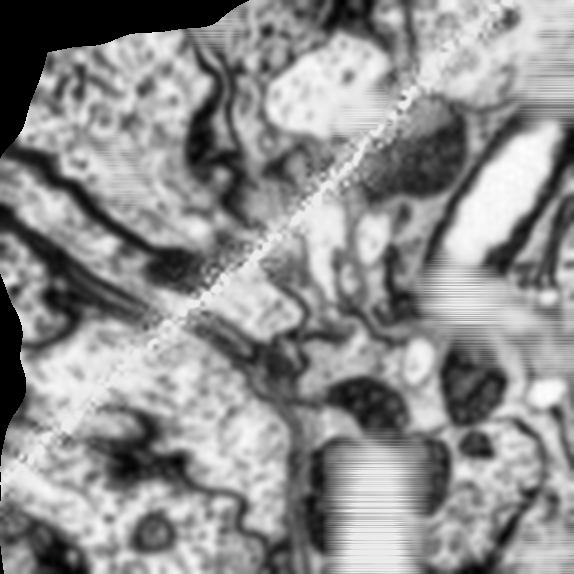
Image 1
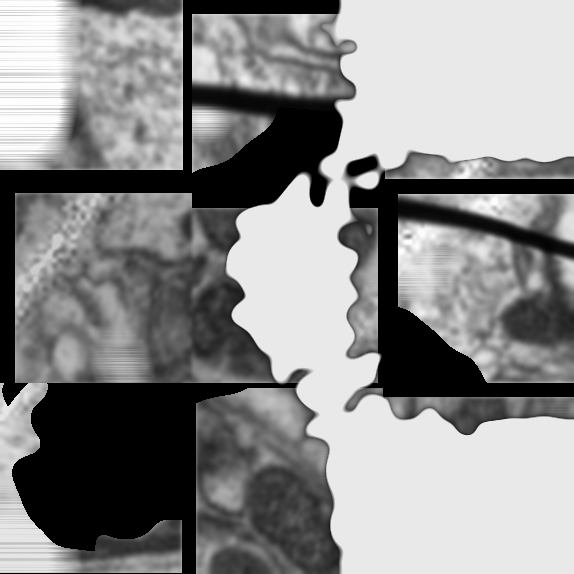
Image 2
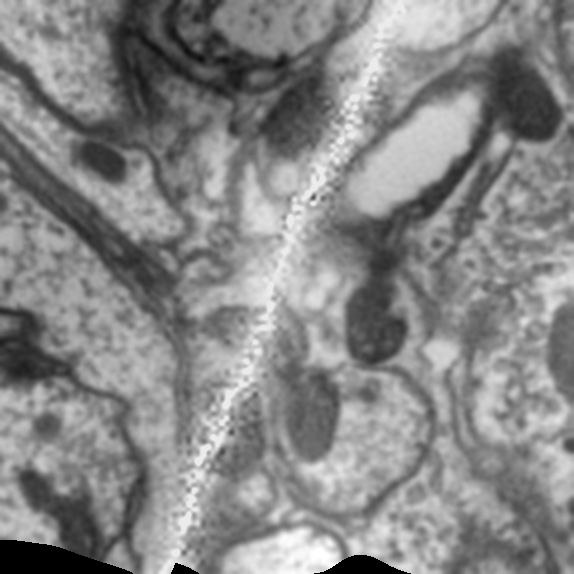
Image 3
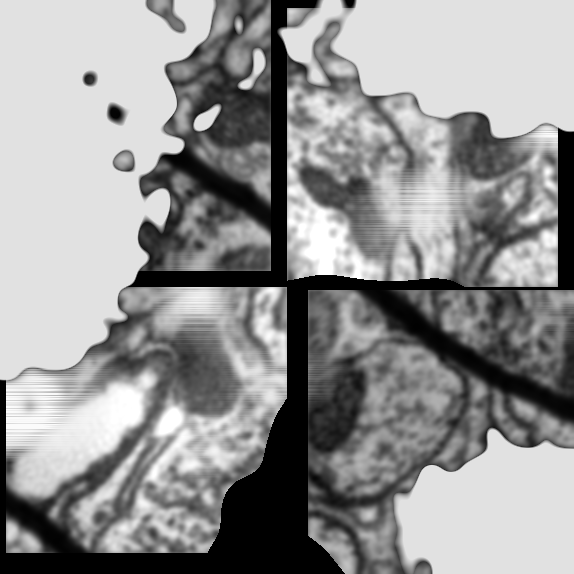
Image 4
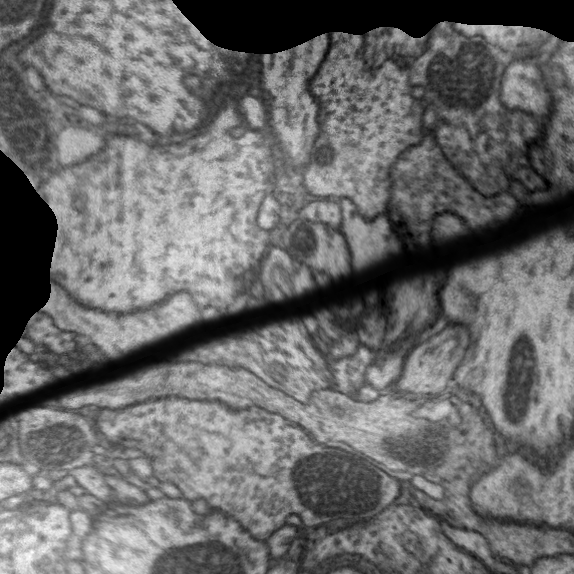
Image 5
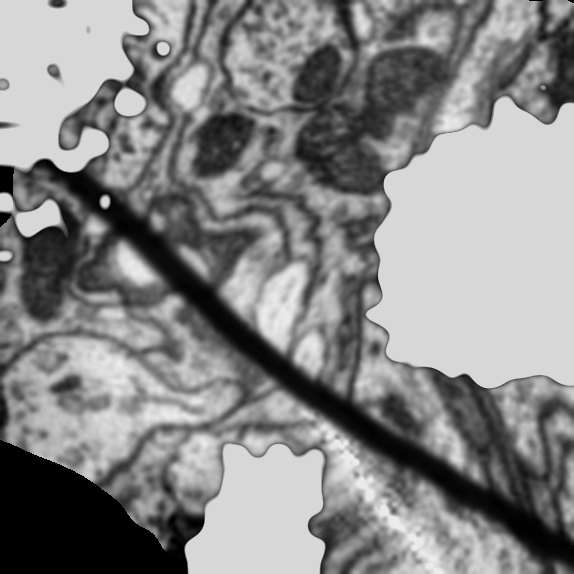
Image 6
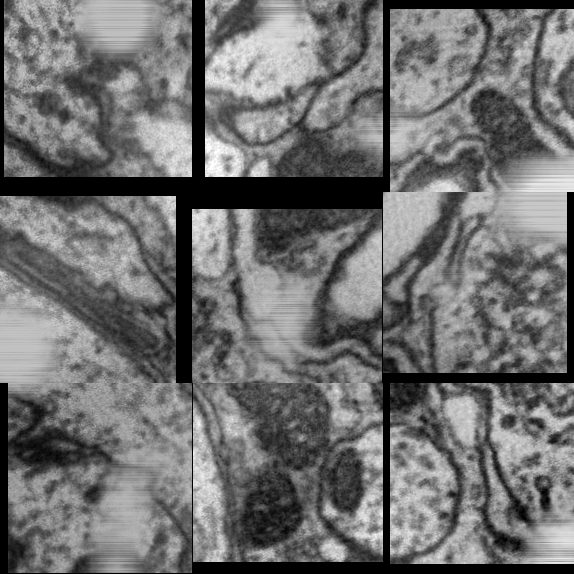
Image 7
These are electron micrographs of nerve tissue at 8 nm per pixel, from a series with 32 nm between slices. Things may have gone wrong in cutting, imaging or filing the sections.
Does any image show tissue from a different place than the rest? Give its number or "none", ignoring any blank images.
5

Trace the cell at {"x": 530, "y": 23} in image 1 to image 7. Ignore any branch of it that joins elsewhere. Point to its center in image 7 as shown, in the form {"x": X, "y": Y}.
{"x": 424, "y": 39}

